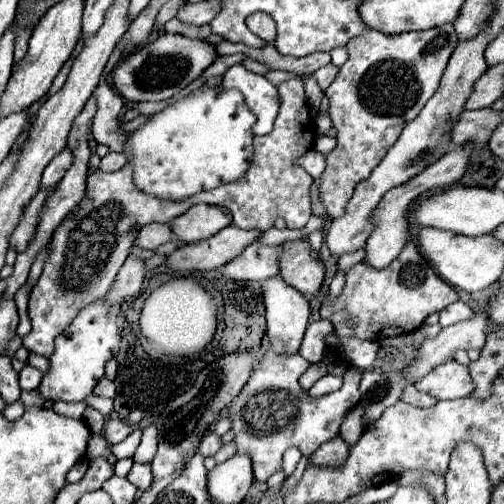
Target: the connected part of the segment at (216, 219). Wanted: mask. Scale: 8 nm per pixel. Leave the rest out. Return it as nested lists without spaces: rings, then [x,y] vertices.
[[[199,203],[193,205],[187,213],[173,219],[171,231],[173,235],[183,243],[197,243],[201,239],[207,239],[227,227],[231,223],[231,215],[225,213],[221,207]]]

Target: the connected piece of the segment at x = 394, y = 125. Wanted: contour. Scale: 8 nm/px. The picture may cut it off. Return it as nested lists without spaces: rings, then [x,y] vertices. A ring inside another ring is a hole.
[[[451,23],[427,31],[413,31],[399,35],[383,35],[379,31],[369,29],[365,31],[365,35],[353,37],[347,43],[349,59],[339,69],[337,79],[325,91],[329,99],[329,117],[333,121],[333,127],[337,129],[337,147],[327,155],[327,167],[321,175],[321,197],[327,207],[327,215],[331,219],[341,217],[345,213],[345,207],[353,195],[355,185],[369,177],[369,173],[387,155],[389,147],[399,139],[405,123],[409,123],[421,111],[427,99],[433,95],[455,45],[457,45],[457,33]]]

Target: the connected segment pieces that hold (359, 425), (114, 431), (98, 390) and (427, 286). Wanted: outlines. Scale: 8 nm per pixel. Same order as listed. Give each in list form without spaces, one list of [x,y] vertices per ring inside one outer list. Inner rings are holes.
[[[355,407],[353,411],[349,411],[349,415],[345,417],[345,423],[341,425],[341,437],[345,439],[345,443],[349,443],[349,447],[353,447],[357,443],[357,439],[363,435],[363,407]]]
[[[111,419],[109,425],[107,425],[107,437],[109,437],[111,441],[115,441],[115,443],[123,441],[131,431],[133,431],[133,427],[129,427],[129,425],[125,425],[125,423],[123,423],[123,427],[117,427],[117,419]]]
[[[103,377],[103,379],[97,383],[97,387],[95,387],[93,393],[99,395],[99,397],[109,397],[109,399],[113,399],[113,397],[115,397],[115,385],[113,385],[107,377]]]
[[[409,241],[399,257],[381,271],[375,271],[365,263],[355,265],[347,273],[347,281],[339,297],[327,297],[323,301],[321,319],[329,319],[337,335],[361,341],[379,341],[419,329],[431,313],[443,311],[455,301],[459,301],[455,289],[435,275],[431,265],[419,255],[413,241]]]

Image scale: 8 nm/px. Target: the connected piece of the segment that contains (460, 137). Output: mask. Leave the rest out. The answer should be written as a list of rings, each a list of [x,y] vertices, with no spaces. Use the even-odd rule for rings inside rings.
[[[477,109],[477,111],[463,111],[459,121],[451,131],[451,139],[455,145],[487,145],[493,131],[501,125],[503,113],[495,109]]]

